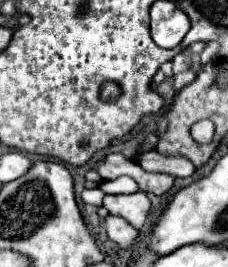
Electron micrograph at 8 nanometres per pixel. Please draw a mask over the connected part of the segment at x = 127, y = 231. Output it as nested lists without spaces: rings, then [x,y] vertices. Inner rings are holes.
[[[108,216],[106,220],[106,232],[108,232],[108,238],[112,240],[112,242],[116,242],[122,250],[126,250],[134,240],[136,240],[136,236],[138,236],[138,230],[134,228],[134,226],[130,226],[124,218],[120,218],[120,216]]]

